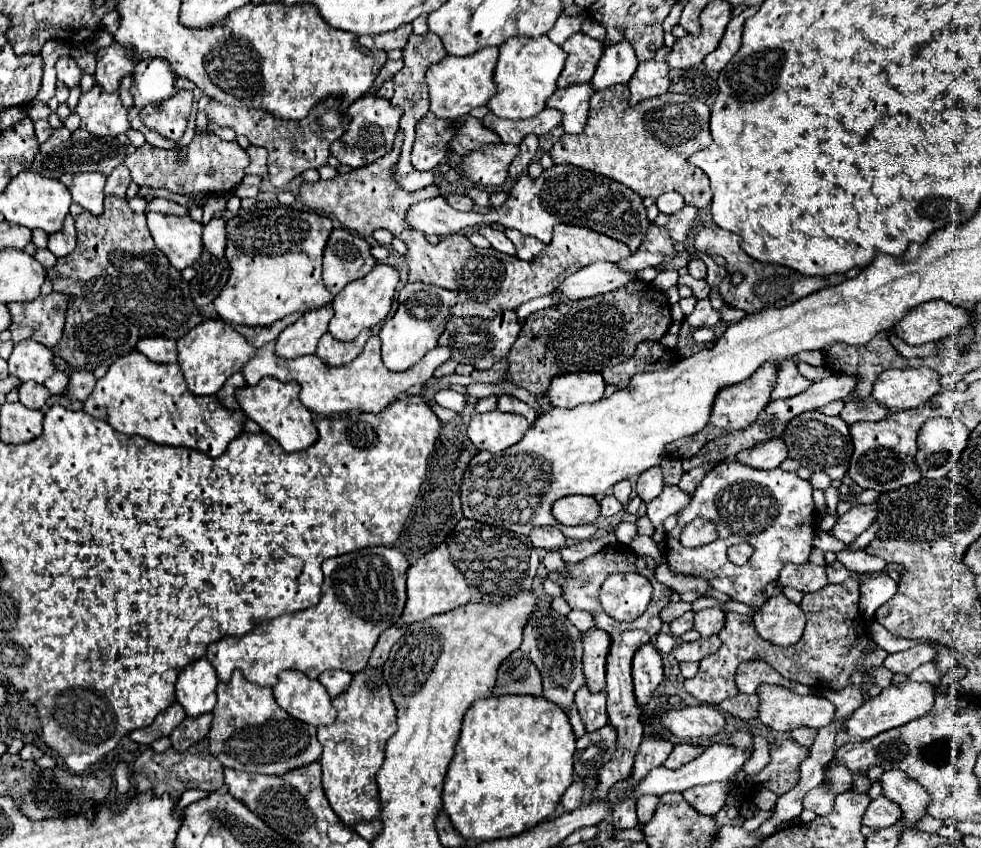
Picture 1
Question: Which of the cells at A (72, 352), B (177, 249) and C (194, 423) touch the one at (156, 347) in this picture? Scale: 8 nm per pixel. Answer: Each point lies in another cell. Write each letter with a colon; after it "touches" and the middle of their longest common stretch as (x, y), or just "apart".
A: touches (154, 336)
B: apart
C: touches (154, 361)

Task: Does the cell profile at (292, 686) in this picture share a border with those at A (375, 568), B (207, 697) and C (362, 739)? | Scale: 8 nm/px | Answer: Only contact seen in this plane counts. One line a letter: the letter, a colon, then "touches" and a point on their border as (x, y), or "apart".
A: touches (293, 670)
B: apart
C: touches (336, 714)

